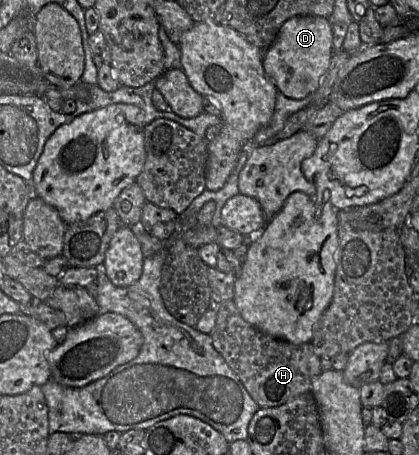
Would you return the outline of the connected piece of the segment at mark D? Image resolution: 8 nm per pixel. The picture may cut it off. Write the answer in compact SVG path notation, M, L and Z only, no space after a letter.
M295 16L283 23L275 40L263 56L263 67L278 91L292 99L315 92L327 72L333 55L333 30L328 18Z

